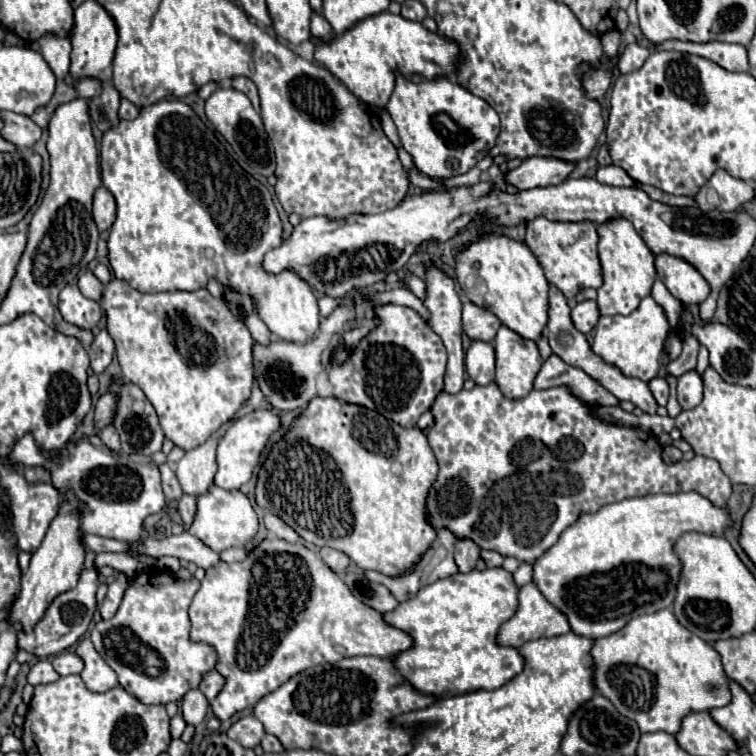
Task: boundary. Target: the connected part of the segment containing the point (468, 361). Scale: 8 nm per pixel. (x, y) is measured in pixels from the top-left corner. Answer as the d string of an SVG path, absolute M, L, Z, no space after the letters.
M473 340L469 350L467 350L467 358L465 358L465 370L469 374L469 378L475 384L489 384L495 380L495 352L493 352L493 344L491 342L483 342L483 340Z

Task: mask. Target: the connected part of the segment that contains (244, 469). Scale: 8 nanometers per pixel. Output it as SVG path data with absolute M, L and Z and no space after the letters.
M257 408L237 422L233 422L225 436L219 440L217 446L217 464L219 470L215 474L215 486L225 488L225 490L237 490L243 484L247 484L255 472L255 468L261 464L261 454L269 442L269 438L281 428L281 416L269 408Z

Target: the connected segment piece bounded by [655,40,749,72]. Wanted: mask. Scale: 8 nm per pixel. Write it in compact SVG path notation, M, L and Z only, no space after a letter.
M663 42L655 46L655 50L679 50L687 54L695 54L701 58L707 58L721 68L729 72L747 72L749 60L747 60L747 48L741 44L727 44L727 42L707 42L707 44L693 44L693 42Z

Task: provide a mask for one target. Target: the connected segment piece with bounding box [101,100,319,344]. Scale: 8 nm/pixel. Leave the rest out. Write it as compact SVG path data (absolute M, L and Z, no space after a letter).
M159 100L151 106L141 108L141 114L135 120L121 120L115 128L107 130L103 134L101 140L101 178L103 178L103 186L115 196L117 200L117 218L111 226L111 236L109 236L109 264L115 272L115 278L125 280L131 288L141 290L141 292L179 292L179 290L199 290L203 288L211 276L215 276L217 280L221 280L223 284L229 284L233 288L237 288L243 294L251 294L255 298L255 308L259 318L267 324L267 328L279 336L281 340L287 342L297 342L297 344L307 344L309 340L313 340L313 336L317 334L319 328L319 308L317 308L317 300L313 296L313 290L309 288L307 282L303 282L297 274L293 272L281 272L277 276L273 274L265 274L261 268L261 260L263 256L277 248L281 244L281 220L277 216L277 210L273 206L271 194L269 190L255 180L251 174L247 174L223 148L223 144L217 140L217 136L213 134L213 130L209 130L201 118L193 112L193 108L181 100Z

